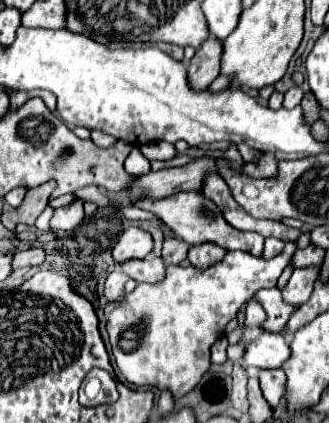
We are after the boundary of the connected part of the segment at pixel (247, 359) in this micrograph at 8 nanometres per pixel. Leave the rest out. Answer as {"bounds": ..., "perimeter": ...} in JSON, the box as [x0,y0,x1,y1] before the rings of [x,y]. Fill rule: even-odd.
{"bounds":[242,333,290,369],"perimeter":[[[262,333],[258,339],[246,343],[242,367],[248,369],[278,369],[290,357],[290,345],[284,335]]]}

